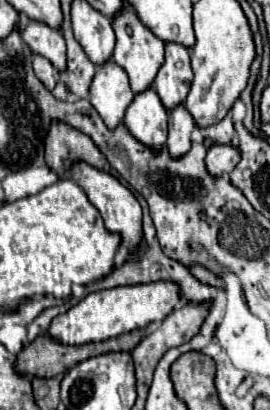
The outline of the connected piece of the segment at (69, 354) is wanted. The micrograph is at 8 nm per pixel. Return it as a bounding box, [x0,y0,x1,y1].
[17,329,147,377]

